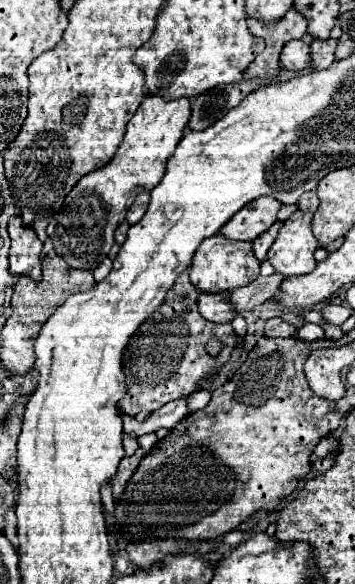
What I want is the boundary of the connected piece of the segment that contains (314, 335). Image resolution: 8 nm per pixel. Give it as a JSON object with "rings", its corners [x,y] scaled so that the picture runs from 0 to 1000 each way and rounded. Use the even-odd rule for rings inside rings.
{"rings":[[[856,551],[851,558],[839,558],[834,572],[851,582],[901,582],[901,579],[913,579],[913,565],[896,555],[879,555],[879,551]]]}

